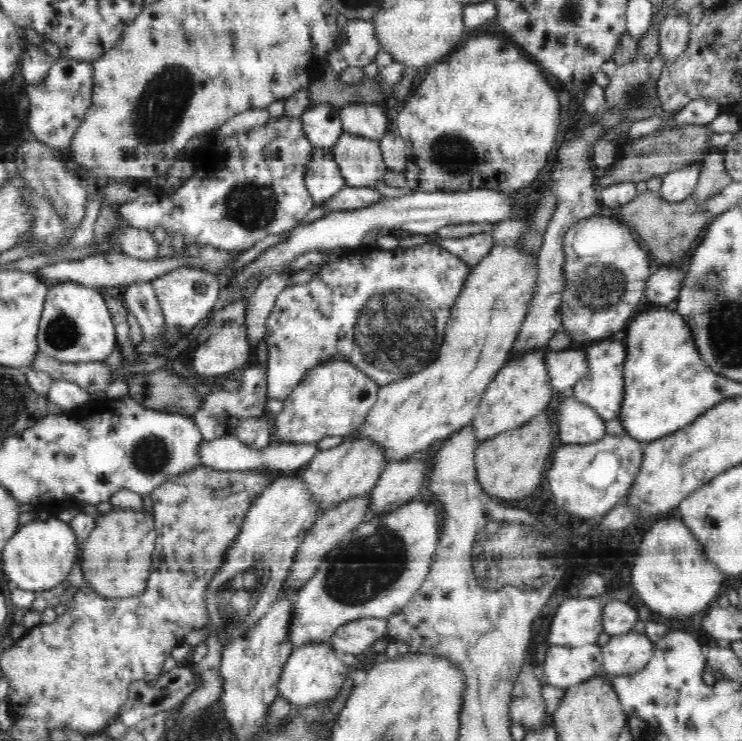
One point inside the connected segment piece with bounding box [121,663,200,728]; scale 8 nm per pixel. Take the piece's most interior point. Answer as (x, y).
(144, 699)

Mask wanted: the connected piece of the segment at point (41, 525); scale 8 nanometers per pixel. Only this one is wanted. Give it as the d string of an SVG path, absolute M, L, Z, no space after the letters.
M55 514L47 520L33 520L6 541L1 556L3 574L12 582L13 587L30 592L42 592L58 586L65 580L78 562L78 540L66 522Z

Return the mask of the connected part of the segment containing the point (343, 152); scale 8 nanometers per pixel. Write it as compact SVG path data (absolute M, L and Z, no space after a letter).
M342 131L331 151L333 159L338 163L341 170L341 175L345 178L346 185L354 186L354 188L369 188L374 187L379 180L384 181L385 172L388 168L384 162L379 141Z

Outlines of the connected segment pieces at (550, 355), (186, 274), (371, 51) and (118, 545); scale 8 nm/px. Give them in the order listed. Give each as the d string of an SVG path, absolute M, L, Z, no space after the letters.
M568 348L561 351L550 350L546 354L548 379L555 394L570 394L573 386L587 370L583 348Z
M178 267L168 271L153 282L153 287L166 324L178 334L190 334L199 322L209 318L220 292L216 275L206 269L190 267Z
M350 21L346 23L345 33L339 40L339 52L341 58L350 66L364 68L368 63L374 62L377 53L382 50L377 39L373 21Z
M112 508L108 513L95 515L96 526L83 542L84 548L81 548L80 566L85 580L98 596L102 594L114 600L141 596L148 588L153 552L157 545L158 533L153 514L145 509Z

